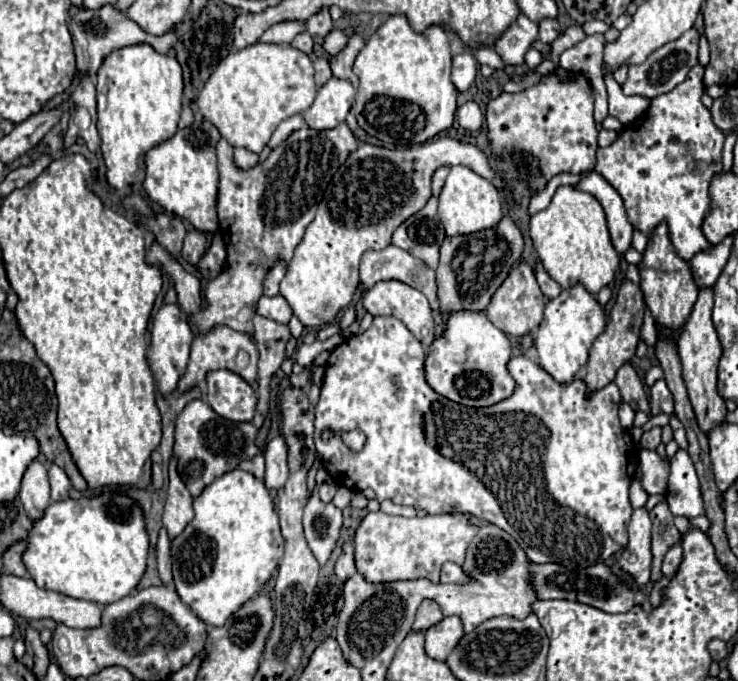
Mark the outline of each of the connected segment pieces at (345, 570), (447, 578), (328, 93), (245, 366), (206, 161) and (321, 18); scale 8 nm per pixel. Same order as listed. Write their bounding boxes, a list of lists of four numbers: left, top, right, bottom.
[[334,542,356,582],[440,562,468,584],[304,78,356,130],[178,326,258,392],[144,122,220,232],[306,10,332,36]]

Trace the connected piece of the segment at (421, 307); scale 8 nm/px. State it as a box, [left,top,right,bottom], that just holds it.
[362,282,436,348]

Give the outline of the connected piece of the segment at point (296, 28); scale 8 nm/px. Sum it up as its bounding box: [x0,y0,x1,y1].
[258,22,304,44]

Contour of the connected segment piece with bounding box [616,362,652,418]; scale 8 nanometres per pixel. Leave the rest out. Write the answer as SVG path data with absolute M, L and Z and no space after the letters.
M626 362L626 364L618 370L616 384L618 384L618 388L620 388L620 394L622 394L622 400L624 400L624 402L628 402L632 408L642 410L648 418L652 416L652 414L650 414L650 400L648 400L648 396L646 396L644 384L642 384L642 380L638 378L636 370L632 368L632 364Z

